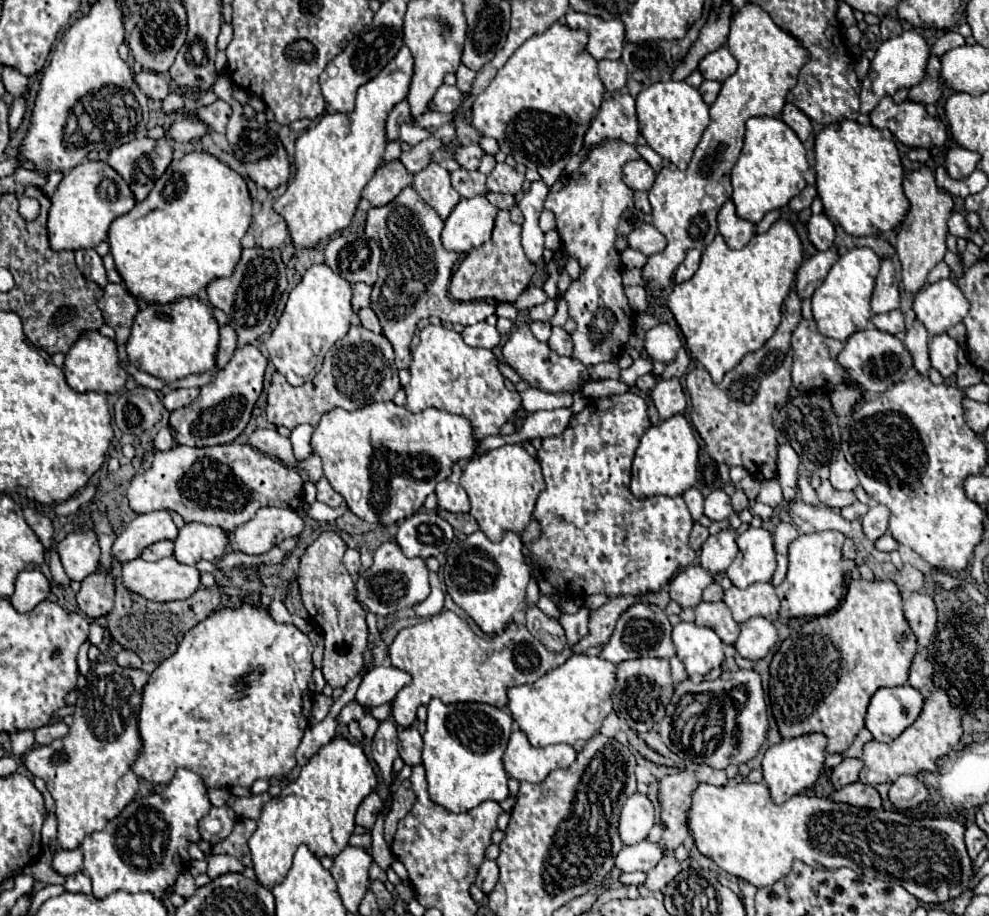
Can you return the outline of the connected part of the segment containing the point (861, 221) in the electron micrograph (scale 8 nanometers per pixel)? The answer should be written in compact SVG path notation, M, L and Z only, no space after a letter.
M842 121L824 127L816 135L816 187L824 213L842 225L854 237L880 235L906 219L910 203L906 201L902 181L904 169L888 129L874 129L856 121Z

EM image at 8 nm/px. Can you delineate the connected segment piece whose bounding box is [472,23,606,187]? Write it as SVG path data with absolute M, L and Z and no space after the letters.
M554 23L546 29L546 33L530 37L526 45L520 45L506 65L498 69L494 81L472 103L472 125L480 135L494 137L500 151L512 155L516 163L538 171L544 183L552 187L562 175L566 161L582 149L586 129L590 129L590 121L594 119L594 113L598 113L604 93L606 89L598 77L598 61L586 53L586 33L582 33L582 29L570 29L568 25Z

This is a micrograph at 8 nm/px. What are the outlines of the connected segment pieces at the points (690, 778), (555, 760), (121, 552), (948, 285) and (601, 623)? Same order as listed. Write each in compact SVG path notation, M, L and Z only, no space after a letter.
M702 765L696 771L682 771L682 773L674 773L668 775L660 781L658 785L658 801L660 801L660 817L662 817L662 827L664 827L664 835L658 841L662 847L674 851L686 837L693 837L688 831L688 809L690 809L690 801L692 801L692 793L700 783L710 783L710 785L728 785L726 773L724 771L716 771L708 765Z
M514 731L502 761L510 777L528 783L540 783L550 771L558 767L570 767L574 757L576 749L572 745L548 745L538 749L528 743L526 733Z
M166 511L136 515L136 519L130 521L126 529L116 537L112 545L112 561L118 561L118 563L132 561L140 557L144 547L162 539L174 541L176 535L178 535L178 529Z
M940 279L940 281L932 283L932 285L926 285L924 289L918 291L918 295L914 299L916 319L920 319L924 323L924 327L928 329L930 335L944 333L950 327L954 327L956 323L960 323L966 317L968 309L970 309L970 303L966 301L962 289L952 279Z
M622 595L622 597L612 597L608 603L604 603L598 611L590 613L590 635L584 637L582 641L578 641L572 647L572 653L576 655L584 653L588 647L606 643L610 639L610 635L614 633L614 625L618 621L618 617L630 607L636 605L640 601L640 595Z

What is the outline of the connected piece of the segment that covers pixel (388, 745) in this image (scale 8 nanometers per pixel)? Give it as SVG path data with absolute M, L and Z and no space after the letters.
M390 719L382 721L374 739L372 739L372 757L374 761L378 763L382 775L384 775L384 781L390 783L390 771L392 771L392 763L394 759L398 757L398 751L396 751L396 727Z

